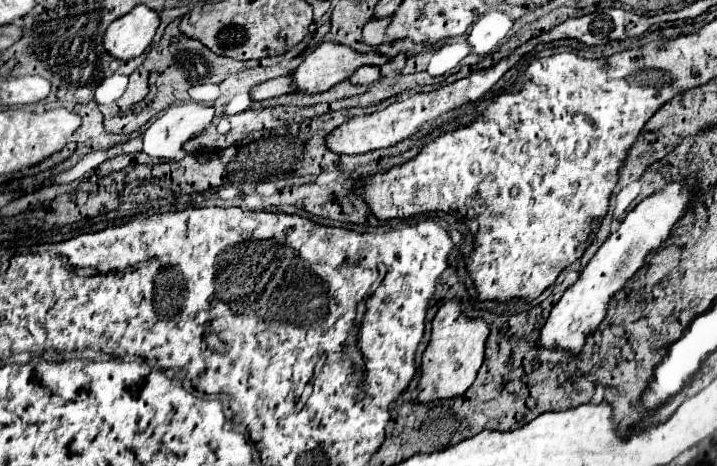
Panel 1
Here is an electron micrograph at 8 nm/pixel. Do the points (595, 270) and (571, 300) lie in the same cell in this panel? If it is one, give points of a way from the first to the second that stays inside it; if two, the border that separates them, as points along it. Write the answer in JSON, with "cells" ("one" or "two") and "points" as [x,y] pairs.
{"cells":"one","points":[[583,285]]}

